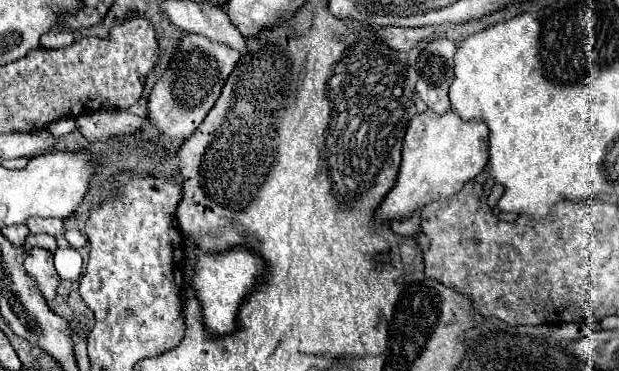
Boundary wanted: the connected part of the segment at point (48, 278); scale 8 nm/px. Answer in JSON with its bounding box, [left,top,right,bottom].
[24,247,60,301]

